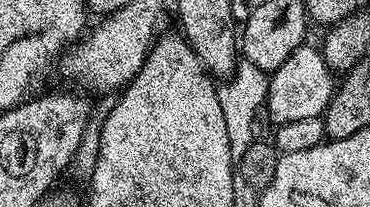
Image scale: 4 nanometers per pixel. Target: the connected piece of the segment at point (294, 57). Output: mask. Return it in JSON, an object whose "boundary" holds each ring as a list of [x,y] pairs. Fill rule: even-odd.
{"boundary":[[[302,44],[277,70],[272,71],[269,79],[269,92],[264,105],[277,126],[287,124],[291,120],[311,120],[324,115],[333,99],[335,74],[323,60],[320,49],[316,45]]]}

